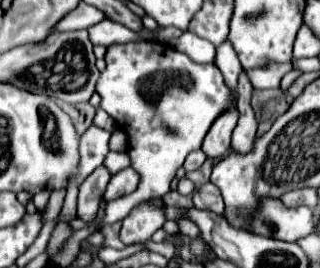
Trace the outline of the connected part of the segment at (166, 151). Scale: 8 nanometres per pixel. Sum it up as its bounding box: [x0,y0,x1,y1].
[97,41,231,223]

